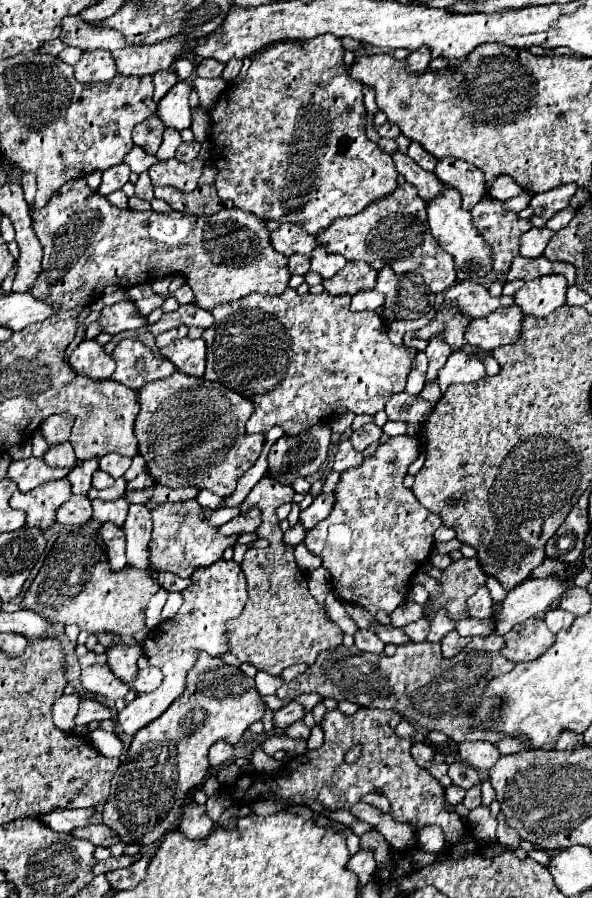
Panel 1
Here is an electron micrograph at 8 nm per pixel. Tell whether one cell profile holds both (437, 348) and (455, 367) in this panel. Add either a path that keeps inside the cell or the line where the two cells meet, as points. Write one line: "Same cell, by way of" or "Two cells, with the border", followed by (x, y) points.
Two cells, with the border (438, 382), (437, 377), (439, 376), (440, 370), (446, 365), (446, 362), (448, 361), (448, 358), (453, 354), (453, 351)

